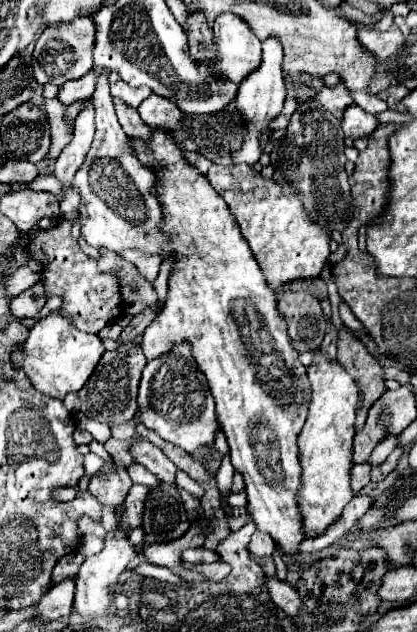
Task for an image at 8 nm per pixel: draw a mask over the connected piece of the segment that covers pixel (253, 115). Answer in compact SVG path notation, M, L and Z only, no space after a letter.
M269 36L267 40L263 40L263 60L261 60L259 68L255 72L251 72L251 76L247 76L247 80L243 80L237 90L237 108L243 114L243 118L247 120L249 132L243 140L241 150L233 154L233 164L245 162L245 164L253 166L259 160L259 134L281 112L283 100L285 100L281 64L283 64L283 46L279 44L279 40L275 40L275 36Z

